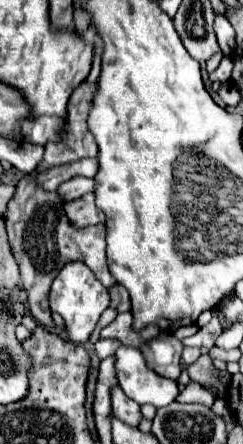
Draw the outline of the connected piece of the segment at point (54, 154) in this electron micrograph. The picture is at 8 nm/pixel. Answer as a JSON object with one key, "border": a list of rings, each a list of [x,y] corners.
{"border":[[[83,82],[69,100],[69,112],[67,112],[67,126],[65,134],[59,144],[47,144],[45,156],[39,168],[49,168],[57,164],[71,164],[89,156],[97,156],[95,140],[91,138],[91,132],[87,128],[87,112],[91,108],[91,100],[97,86]]]}

